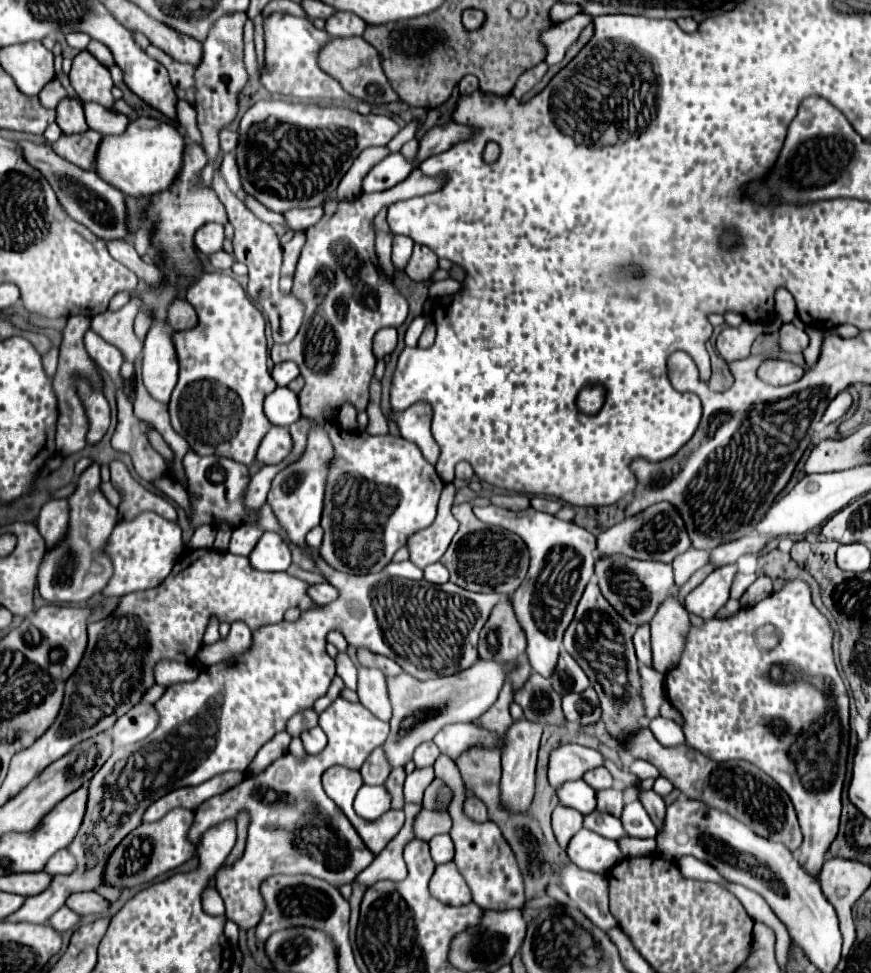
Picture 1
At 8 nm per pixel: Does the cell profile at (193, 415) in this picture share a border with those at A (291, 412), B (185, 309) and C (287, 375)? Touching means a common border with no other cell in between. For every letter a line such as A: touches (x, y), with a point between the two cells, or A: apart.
A: touches (263, 408)
B: touches (195, 313)
C: touches (273, 379)

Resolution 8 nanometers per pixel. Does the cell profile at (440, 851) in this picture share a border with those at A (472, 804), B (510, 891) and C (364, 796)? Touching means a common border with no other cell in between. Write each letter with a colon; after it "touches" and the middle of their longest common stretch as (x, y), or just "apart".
A: apart
B: touches (453, 845)
C: apart

